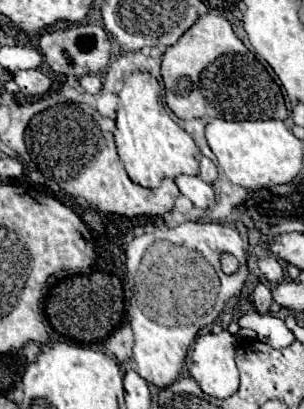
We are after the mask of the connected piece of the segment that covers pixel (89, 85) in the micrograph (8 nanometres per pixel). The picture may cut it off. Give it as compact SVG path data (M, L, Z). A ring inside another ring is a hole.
M89 74L89 76L83 76L79 78L79 84L85 92L89 94L97 94L101 90L101 76L99 74Z

